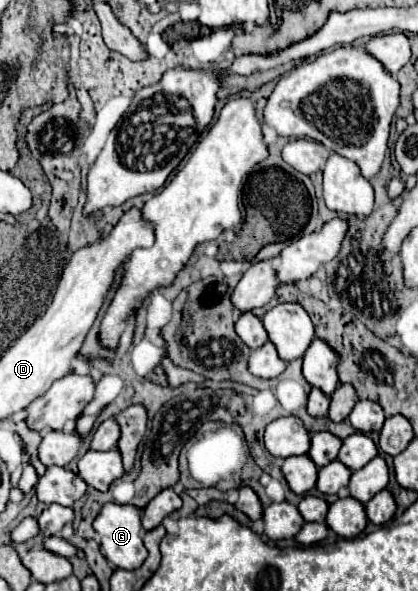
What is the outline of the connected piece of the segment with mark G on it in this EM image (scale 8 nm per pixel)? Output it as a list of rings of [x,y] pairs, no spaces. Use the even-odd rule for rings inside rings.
[[[104,504],[102,512],[94,520],[94,530],[100,540],[100,550],[104,558],[112,564],[112,568],[122,568],[122,570],[136,570],[142,566],[146,560],[148,552],[142,544],[142,524],[140,524],[140,514],[138,508],[134,506],[120,506],[120,504]]]

